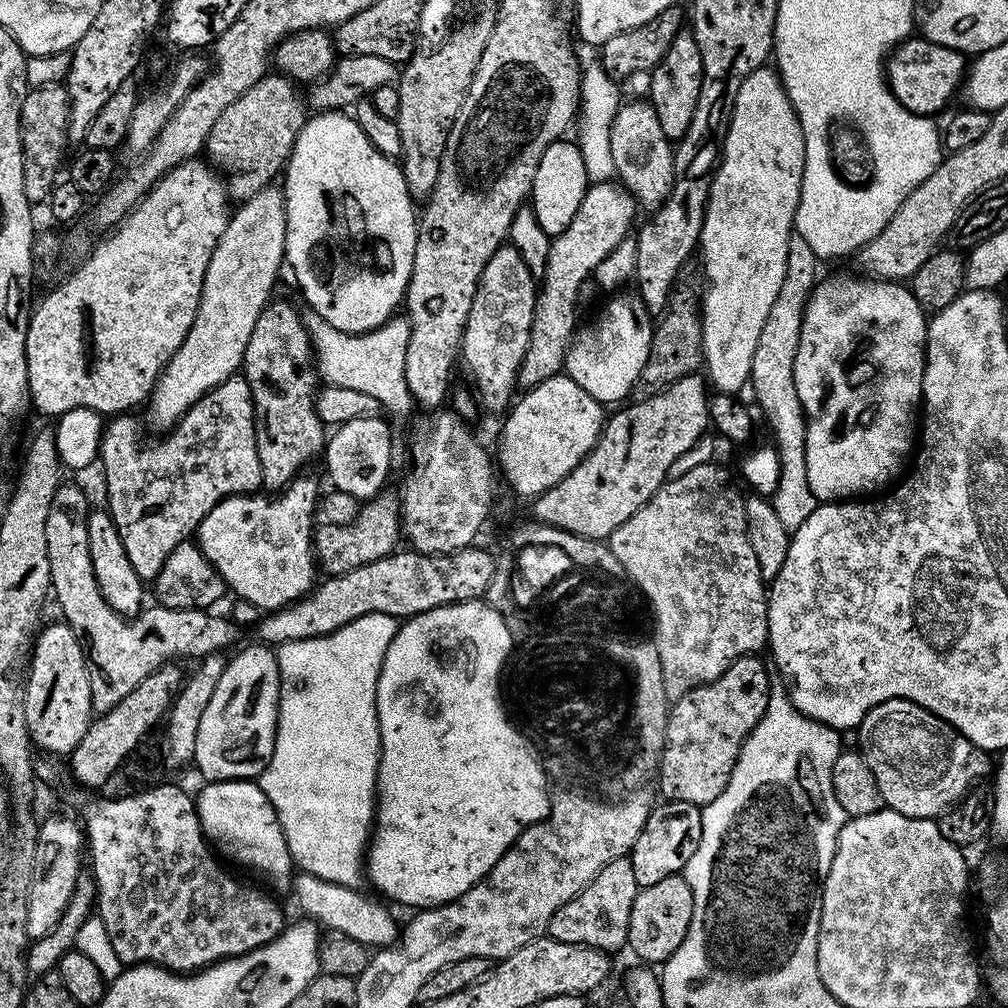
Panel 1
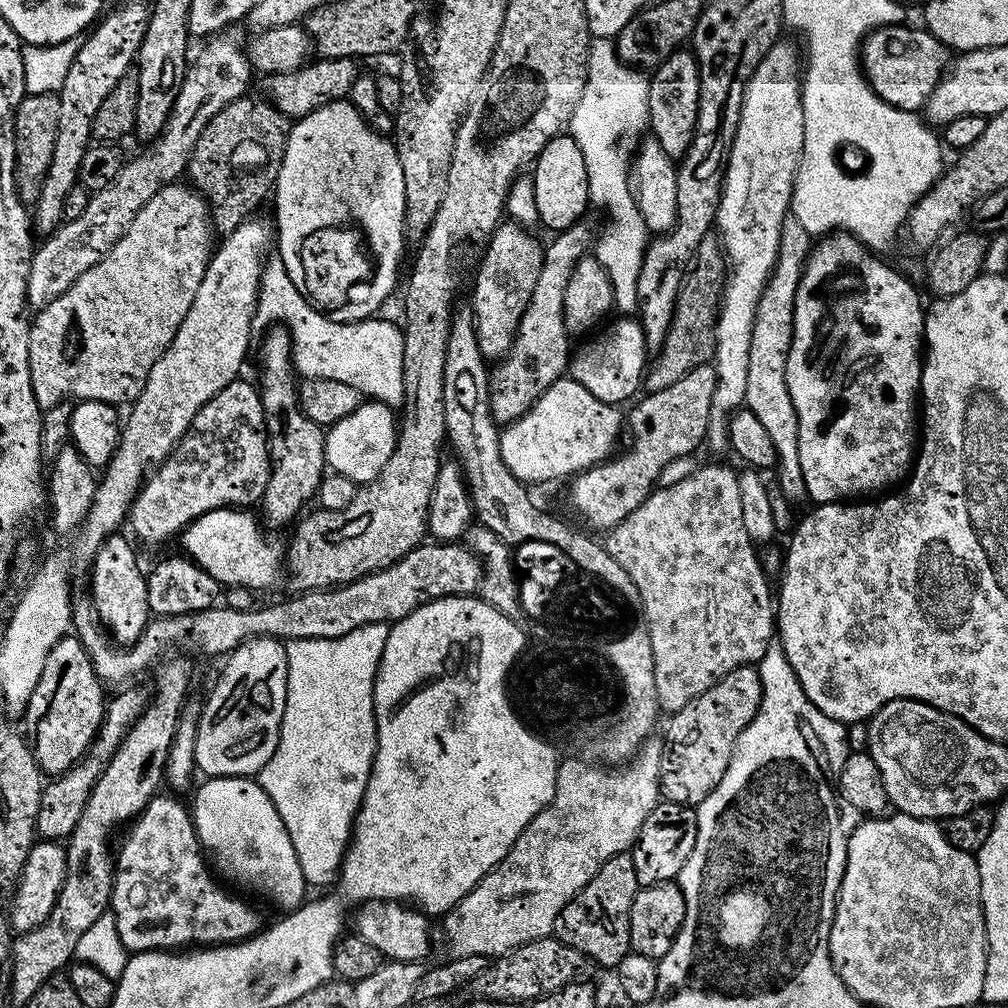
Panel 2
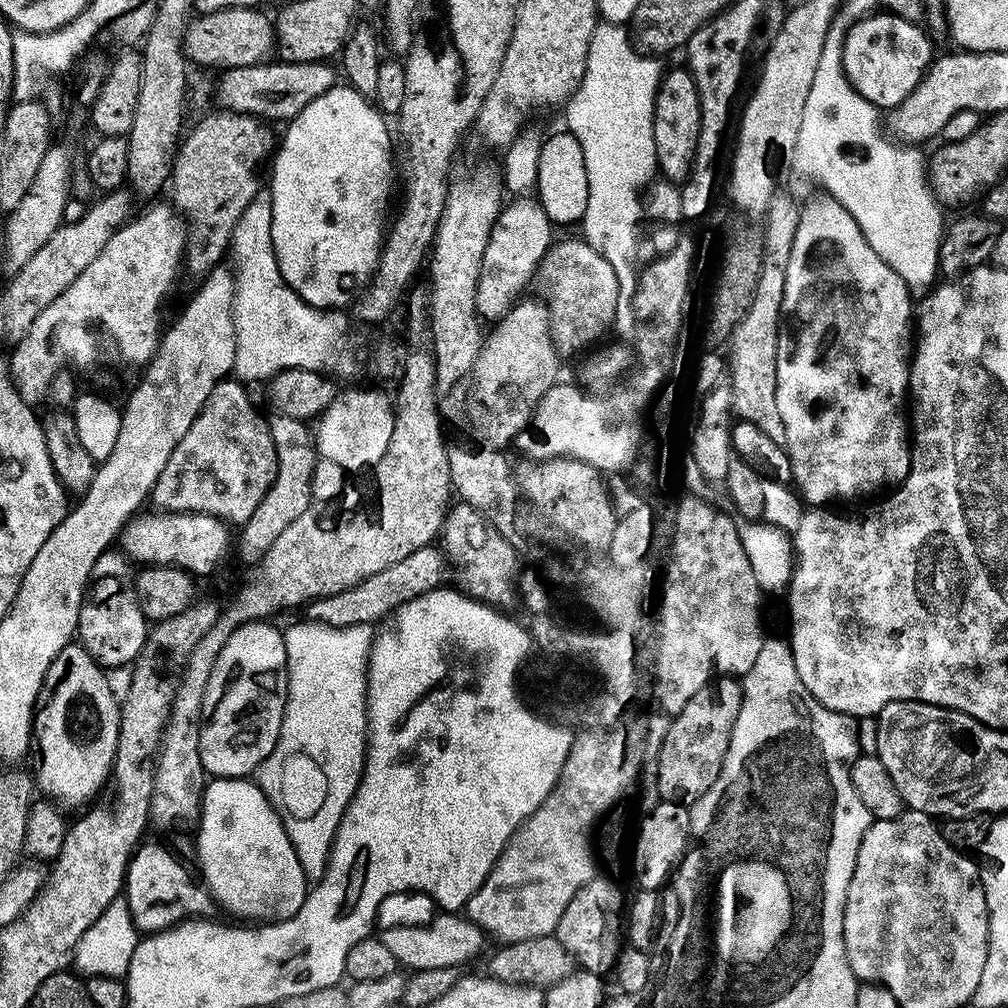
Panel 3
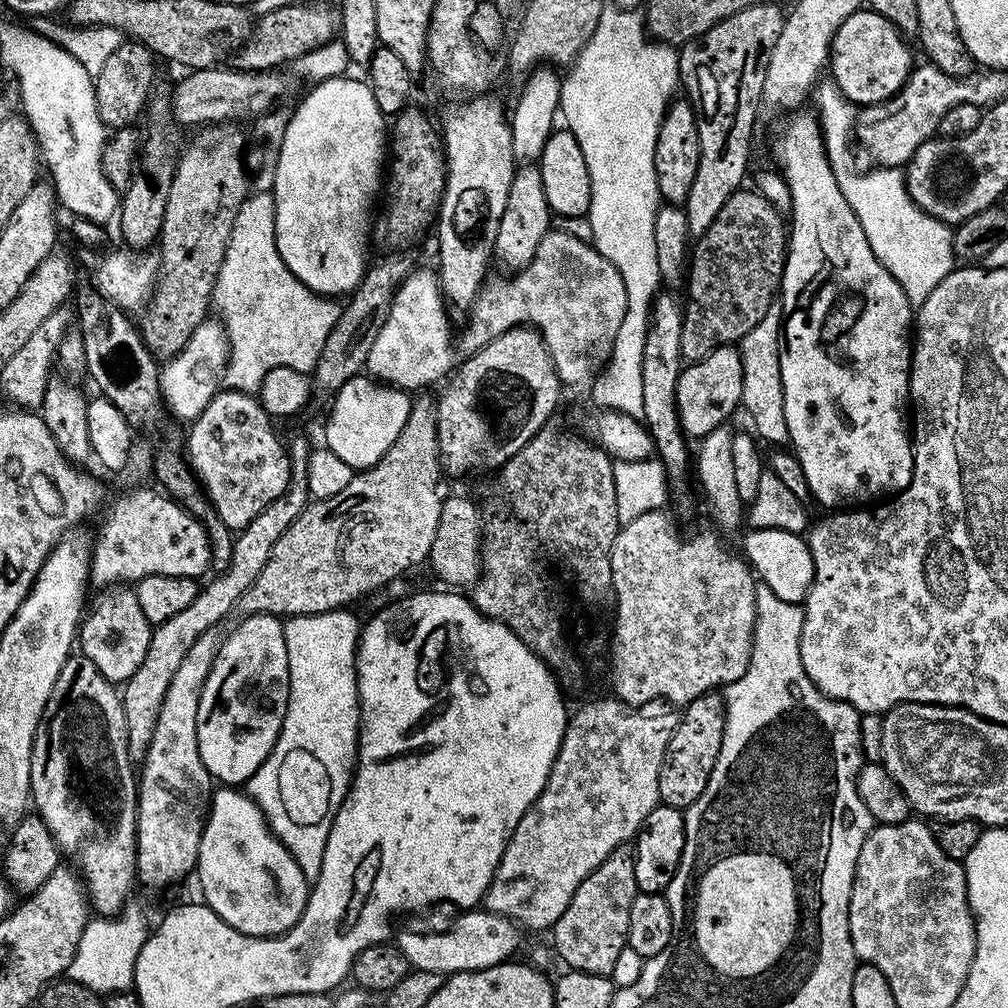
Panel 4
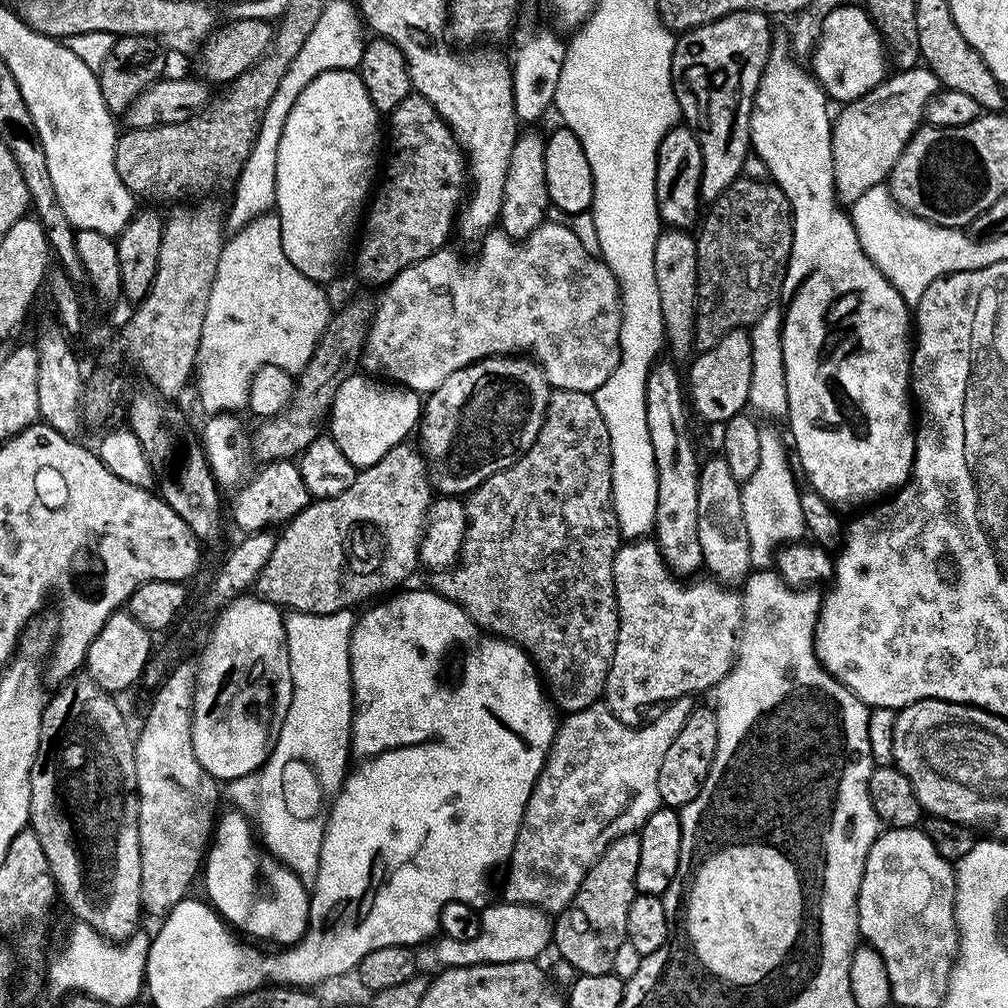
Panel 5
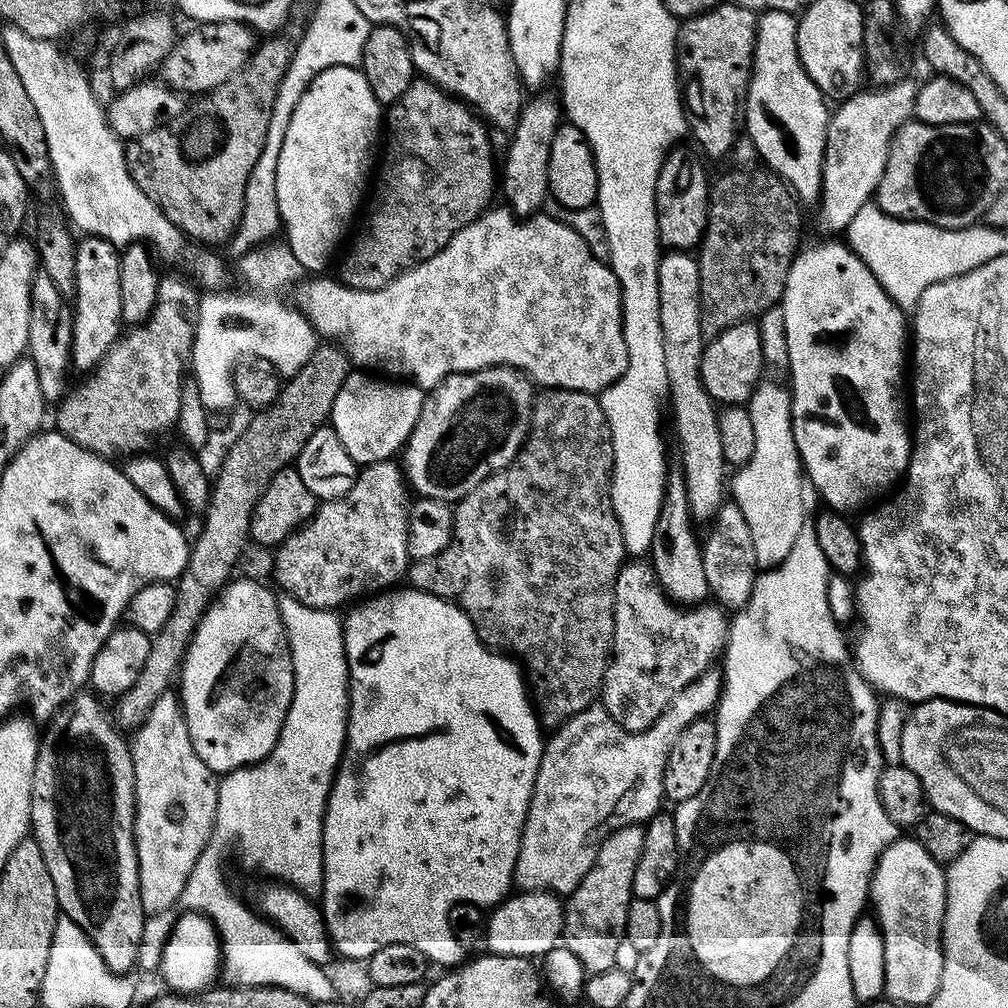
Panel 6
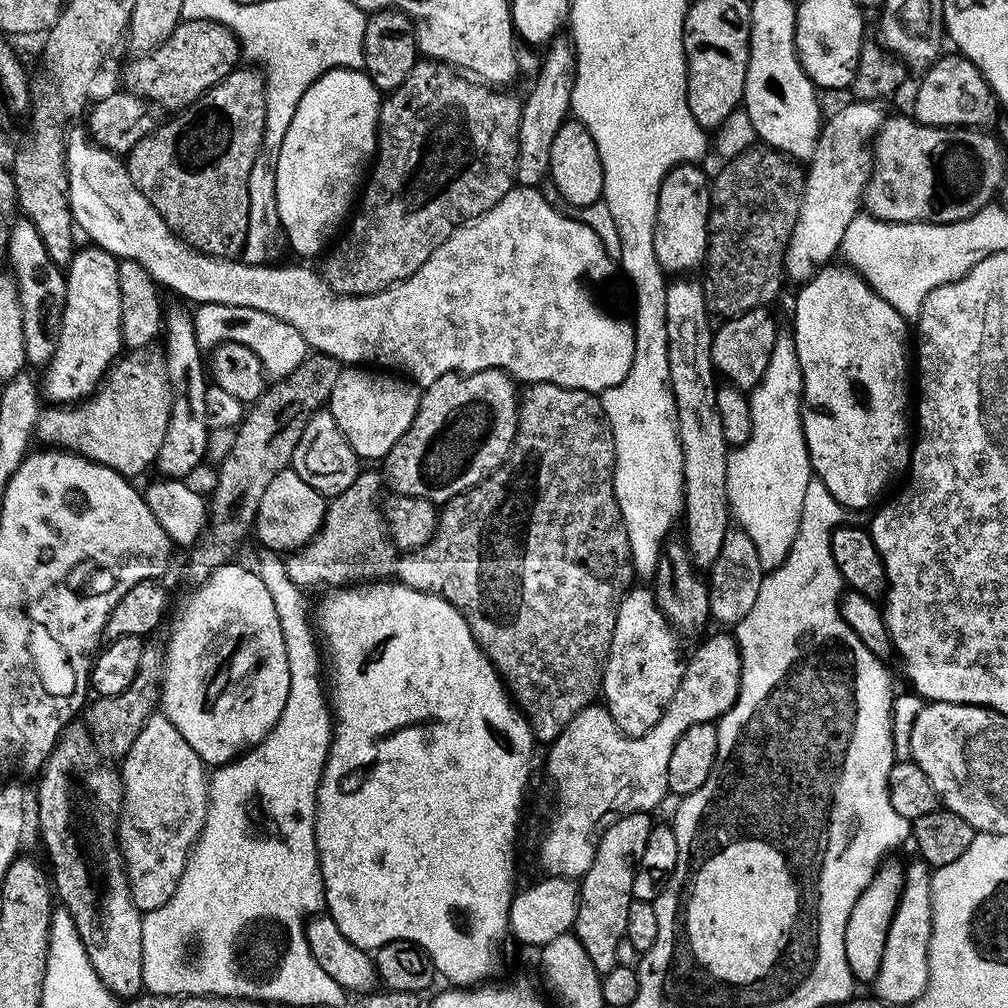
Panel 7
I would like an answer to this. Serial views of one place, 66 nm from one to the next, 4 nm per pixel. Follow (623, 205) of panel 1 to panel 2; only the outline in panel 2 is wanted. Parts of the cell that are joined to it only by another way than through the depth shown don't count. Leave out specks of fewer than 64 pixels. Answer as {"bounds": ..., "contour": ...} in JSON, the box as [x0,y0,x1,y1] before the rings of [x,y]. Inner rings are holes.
{"bounds":[488,222,594,426],"contour":[[[581,222],[570,226],[564,232],[555,233],[552,241],[547,241],[538,283],[534,286],[534,294],[530,294],[530,302],[522,314],[514,342],[508,353],[491,369],[488,401],[493,418],[501,425],[507,426],[526,414],[538,402],[539,396],[569,371],[570,333],[564,325],[564,299],[576,261],[584,259],[594,244],[594,232],[586,225]]]}

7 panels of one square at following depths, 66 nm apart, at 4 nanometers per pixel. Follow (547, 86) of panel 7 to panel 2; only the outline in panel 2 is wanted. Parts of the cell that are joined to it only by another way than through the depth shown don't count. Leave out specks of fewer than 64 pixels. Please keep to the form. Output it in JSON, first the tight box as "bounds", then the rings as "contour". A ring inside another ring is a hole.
{"bounds":[470,222,545,361],"contour":[[[501,222],[486,241],[488,249],[480,260],[470,301],[478,346],[485,361],[499,361],[508,353],[522,322],[522,314],[530,302],[530,294],[534,294],[534,286],[542,270],[545,245],[539,244],[532,235],[529,229],[518,223]]]}

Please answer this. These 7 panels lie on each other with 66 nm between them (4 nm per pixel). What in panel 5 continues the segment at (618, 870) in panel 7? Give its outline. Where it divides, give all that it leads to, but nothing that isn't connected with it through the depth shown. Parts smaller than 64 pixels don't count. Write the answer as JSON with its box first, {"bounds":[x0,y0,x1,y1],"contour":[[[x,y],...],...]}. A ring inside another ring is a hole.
{"bounds":[552,832,642,974],"contour":[[[635,832],[622,834],[606,846],[602,858],[582,878],[572,901],[555,917],[552,925],[552,944],[560,951],[559,959],[569,964],[573,973],[606,974],[613,971],[616,951],[625,947],[626,918],[630,914],[630,902],[638,895],[636,879],[638,862],[642,855],[642,842]]]}

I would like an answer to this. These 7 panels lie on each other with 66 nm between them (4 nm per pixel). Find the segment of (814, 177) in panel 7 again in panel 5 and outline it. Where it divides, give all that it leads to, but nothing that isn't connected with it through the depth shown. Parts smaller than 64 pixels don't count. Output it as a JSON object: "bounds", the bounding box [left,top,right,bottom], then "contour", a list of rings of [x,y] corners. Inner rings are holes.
{"bounds":[832,66,941,206],"contour":[[[917,66],[896,70],[861,100],[843,105],[834,116],[832,157],[837,197],[851,206],[866,190],[884,184],[898,162],[906,142],[925,123],[928,102],[941,91],[938,78],[929,68]]]}

